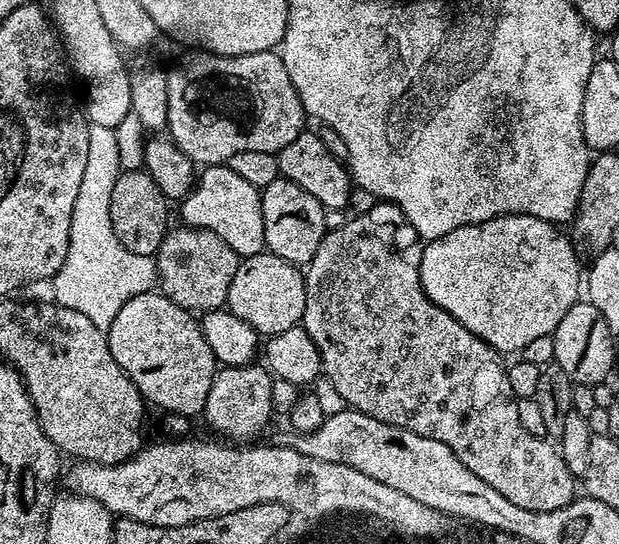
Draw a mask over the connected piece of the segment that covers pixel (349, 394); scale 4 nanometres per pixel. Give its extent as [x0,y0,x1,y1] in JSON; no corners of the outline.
[300,216,576,511]

